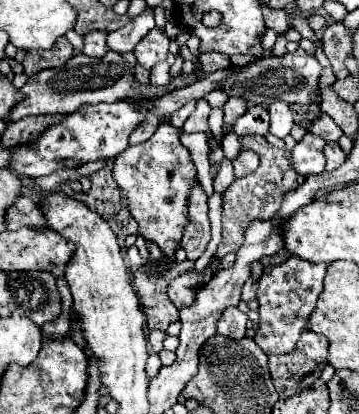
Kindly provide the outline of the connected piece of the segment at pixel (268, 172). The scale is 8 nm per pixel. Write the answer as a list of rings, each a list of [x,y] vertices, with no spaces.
[[[245,136],[241,138],[241,144],[245,150],[257,152],[261,164],[247,176],[247,180],[234,181],[223,194],[223,242],[217,248],[219,258],[223,258],[229,252],[237,252],[239,246],[243,244],[243,234],[247,226],[253,220],[269,220],[281,208],[283,196],[305,182],[305,176],[297,174],[295,168],[291,166],[291,152],[271,146],[263,136]]]

